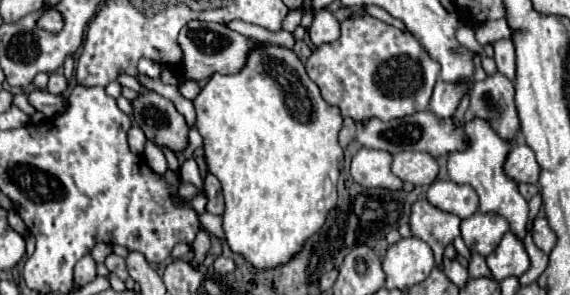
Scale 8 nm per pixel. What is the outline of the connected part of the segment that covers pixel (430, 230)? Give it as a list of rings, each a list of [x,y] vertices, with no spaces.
[[[418,200],[412,204],[410,230],[416,238],[422,238],[424,242],[430,244],[438,268],[442,268],[440,262],[444,246],[448,246],[460,234],[460,218],[438,210],[428,200]]]

